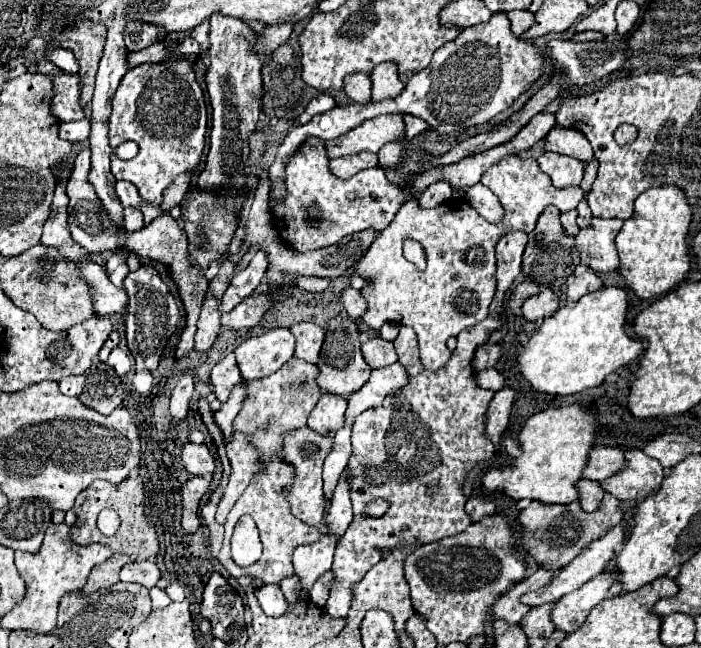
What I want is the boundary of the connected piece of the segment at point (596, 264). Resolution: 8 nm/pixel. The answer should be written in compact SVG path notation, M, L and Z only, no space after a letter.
M592 219L588 227L576 235L576 249L580 251L582 263L596 273L610 273L620 267L616 251L616 235L622 227L622 219Z

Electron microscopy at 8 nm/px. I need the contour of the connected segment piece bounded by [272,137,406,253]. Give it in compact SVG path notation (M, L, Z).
M308 137L298 151L294 153L294 157L290 159L290 165L286 167L286 199L282 205L274 207L272 215L274 215L274 223L276 229L282 237L284 243L288 243L292 249L296 251L312 251L312 249L322 249L322 247L330 247L336 241L340 241L346 235L364 231L364 229L374 229L374 231L382 231L398 213L400 205L406 201L406 193L396 187L394 183L390 183L384 175L382 167L372 167L372 169L364 169L360 173L356 173L352 179L338 179L334 173L330 173L328 169L328 153L324 153L324 141L318 137Z

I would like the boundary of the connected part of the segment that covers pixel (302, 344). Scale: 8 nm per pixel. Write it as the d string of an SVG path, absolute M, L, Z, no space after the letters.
M294 323L290 331L296 337L294 357L308 361L308 363L318 363L320 347L324 343L324 329L316 323Z

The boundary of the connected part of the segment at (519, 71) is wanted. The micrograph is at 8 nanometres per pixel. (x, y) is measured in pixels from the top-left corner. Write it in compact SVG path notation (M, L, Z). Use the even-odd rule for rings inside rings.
M494 13L488 23L462 29L454 41L436 49L430 65L414 73L396 99L354 109L358 109L358 113L364 111L364 119L380 113L410 113L424 119L432 131L446 135L482 125L504 111L538 79L540 67L542 55L538 49L512 33L506 13ZM366 109L372 109L372 115L366 115Z

